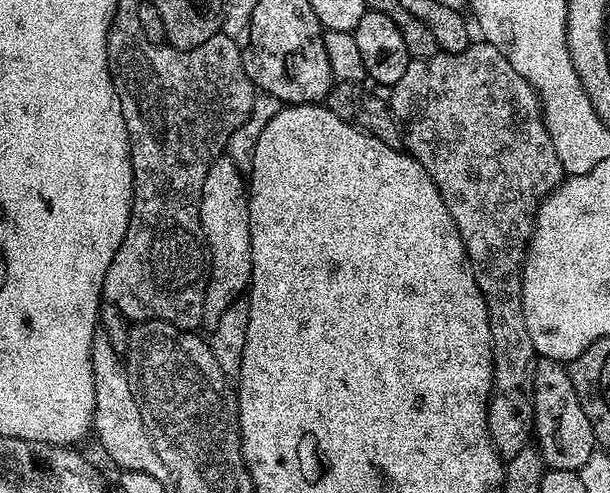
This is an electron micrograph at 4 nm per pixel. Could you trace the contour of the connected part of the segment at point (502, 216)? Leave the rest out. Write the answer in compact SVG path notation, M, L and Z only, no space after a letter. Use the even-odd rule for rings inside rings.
M473 42L461 52L437 52L428 60L409 59L406 74L391 85L392 100L390 107L392 115L402 125L402 142L409 156L414 157L426 170L426 174L436 184L436 189L442 194L442 202L446 202L446 210L450 210L450 218L454 218L454 226L458 226L458 234L468 251L468 257L474 270L474 278L478 282L478 290L486 302L486 310L490 318L490 338L492 339L492 395L488 402L488 429L492 435L492 444L500 454L500 459L507 461L518 454L518 450L529 447L534 436L534 421L536 411L532 405L532 369L537 359L534 346L530 342L530 330L526 330L526 318L522 310L522 274L524 273L524 254L528 251L528 241L532 239L532 228L536 225L536 209L540 207L546 196L556 189L566 173L562 162L558 162L558 153L554 150L554 142L550 142L550 134L544 125L542 105L536 91L506 62L506 58L498 49L487 42Z

